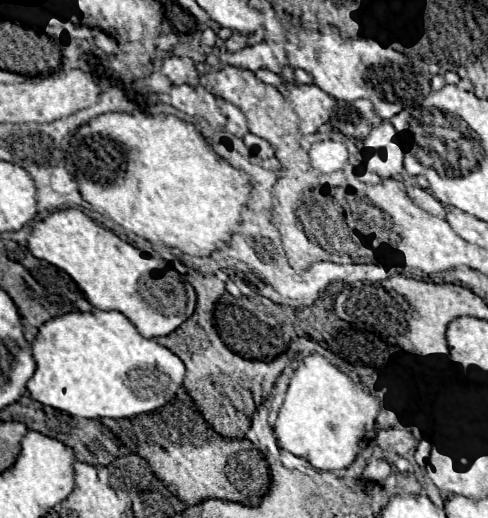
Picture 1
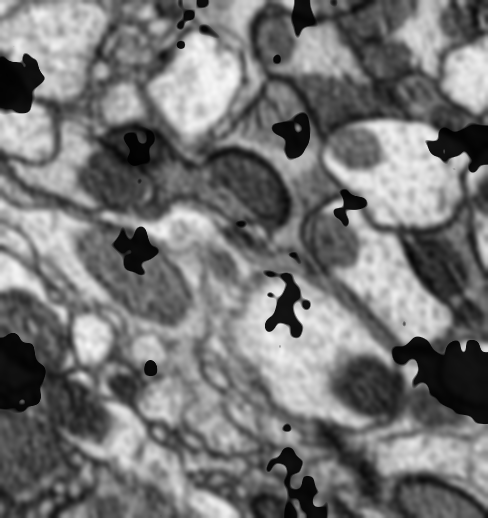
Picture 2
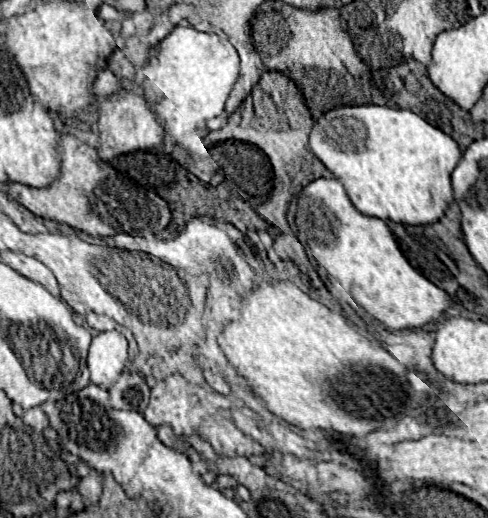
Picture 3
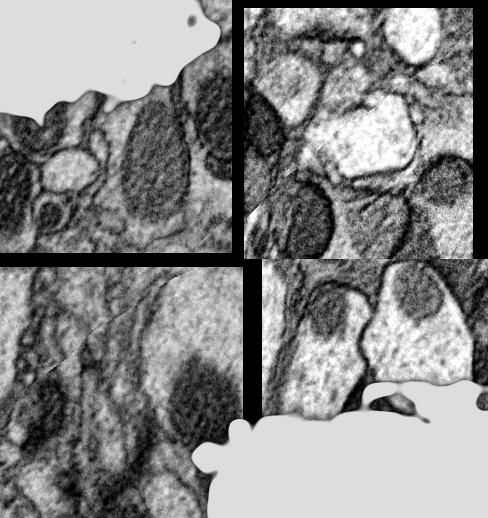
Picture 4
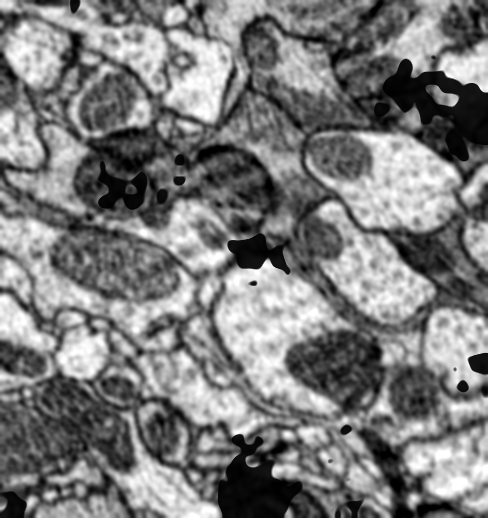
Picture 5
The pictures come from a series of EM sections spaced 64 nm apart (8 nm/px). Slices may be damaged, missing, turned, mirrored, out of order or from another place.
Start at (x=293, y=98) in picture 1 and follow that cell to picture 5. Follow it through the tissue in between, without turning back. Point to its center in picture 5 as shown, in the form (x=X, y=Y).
(x=171, y=377)

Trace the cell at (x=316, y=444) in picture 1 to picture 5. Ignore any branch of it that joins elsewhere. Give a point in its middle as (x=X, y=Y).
(x=199, y=93)

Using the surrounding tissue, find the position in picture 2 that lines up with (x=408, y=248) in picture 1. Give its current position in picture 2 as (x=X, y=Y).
(x=76, y=233)

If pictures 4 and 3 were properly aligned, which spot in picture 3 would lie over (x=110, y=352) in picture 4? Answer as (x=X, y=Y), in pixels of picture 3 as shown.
(x=261, y=439)

